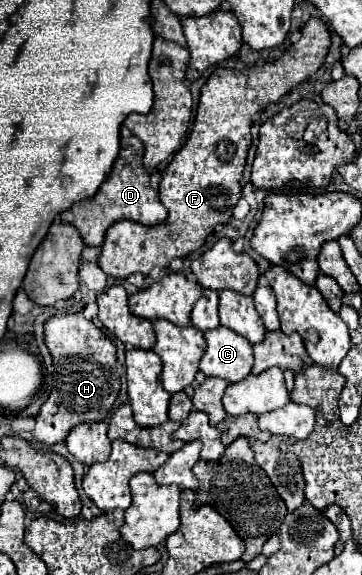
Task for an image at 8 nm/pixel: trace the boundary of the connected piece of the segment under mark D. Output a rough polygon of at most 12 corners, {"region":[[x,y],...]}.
{"region":[[123,138],[107,182],[59,218],[101,246],[119,220],[161,224],[143,144]]}

